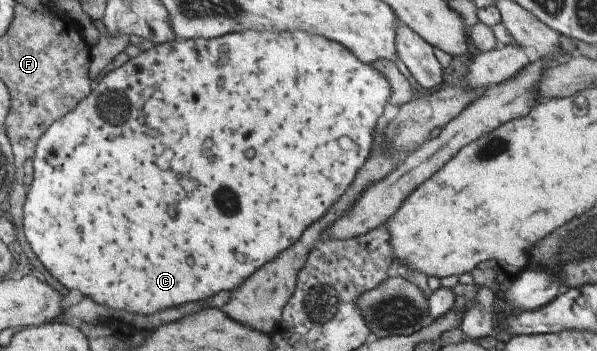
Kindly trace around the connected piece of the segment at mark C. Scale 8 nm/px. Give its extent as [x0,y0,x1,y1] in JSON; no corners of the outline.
[23,30,390,315]

